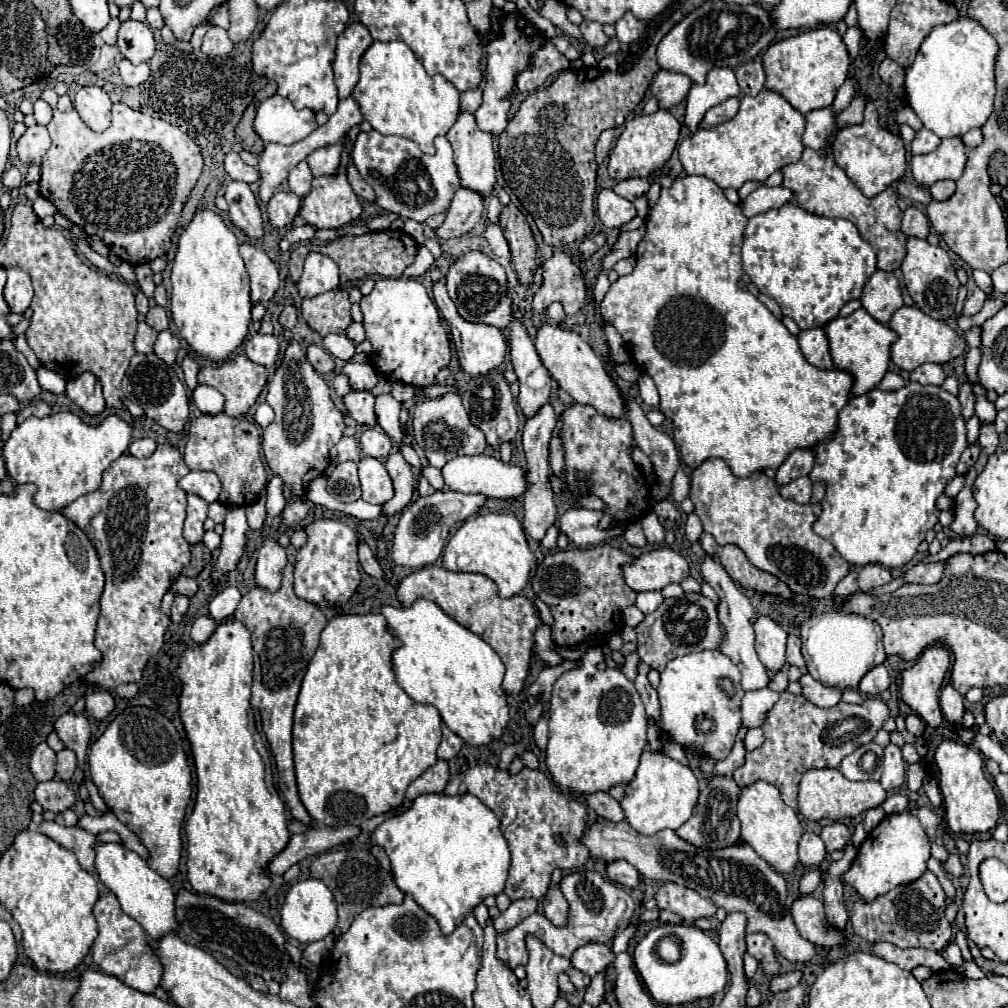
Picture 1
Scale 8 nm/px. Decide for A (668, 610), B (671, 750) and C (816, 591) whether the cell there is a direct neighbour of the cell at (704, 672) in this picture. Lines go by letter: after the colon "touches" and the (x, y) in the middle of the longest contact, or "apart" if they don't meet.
A: touches (686, 654)
B: touches (675, 742)
C: apart

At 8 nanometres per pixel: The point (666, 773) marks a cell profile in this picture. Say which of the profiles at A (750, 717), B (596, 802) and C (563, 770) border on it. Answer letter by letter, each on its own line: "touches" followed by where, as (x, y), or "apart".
A: apart
B: touches (622, 809)
C: touches (637, 767)

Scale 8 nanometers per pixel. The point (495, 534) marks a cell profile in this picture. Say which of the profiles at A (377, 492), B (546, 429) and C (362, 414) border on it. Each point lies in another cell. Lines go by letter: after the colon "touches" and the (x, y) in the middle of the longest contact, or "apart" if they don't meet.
A: apart
B: touches (522, 526)
C: apart

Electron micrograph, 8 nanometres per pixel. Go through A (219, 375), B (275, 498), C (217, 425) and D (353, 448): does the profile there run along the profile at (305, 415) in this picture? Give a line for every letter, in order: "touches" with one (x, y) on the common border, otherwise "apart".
A: touches (264, 387)
B: touches (280, 478)
C: touches (261, 441)
D: touches (338, 441)

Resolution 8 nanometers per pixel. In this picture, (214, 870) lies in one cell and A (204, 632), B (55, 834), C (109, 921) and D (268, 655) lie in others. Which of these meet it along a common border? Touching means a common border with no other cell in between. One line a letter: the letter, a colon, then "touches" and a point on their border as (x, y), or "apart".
A: touches (209, 637)
B: apart
C: apart
D: touches (253, 660)

